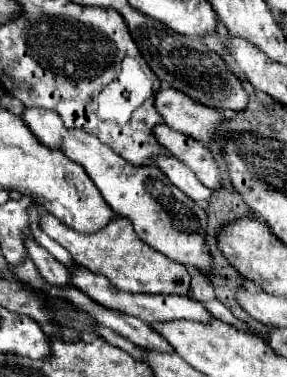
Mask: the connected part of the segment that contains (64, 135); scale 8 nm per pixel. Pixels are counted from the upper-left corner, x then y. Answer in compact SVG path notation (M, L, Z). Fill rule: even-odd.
M24 109L22 119L26 127L36 135L36 139L50 147L60 149L68 159L82 165L90 179L100 189L106 203L114 209L114 213L132 221L134 231L142 241L146 241L156 251L164 253L166 257L184 263L190 269L208 271L212 269L212 257L204 243L204 227L206 227L206 213L204 205L188 199L178 187L174 187L164 173L160 173L154 165L136 167L126 163L120 155L116 155L108 145L100 143L94 135L88 135L80 129L66 129L62 125L60 115L48 109Z

